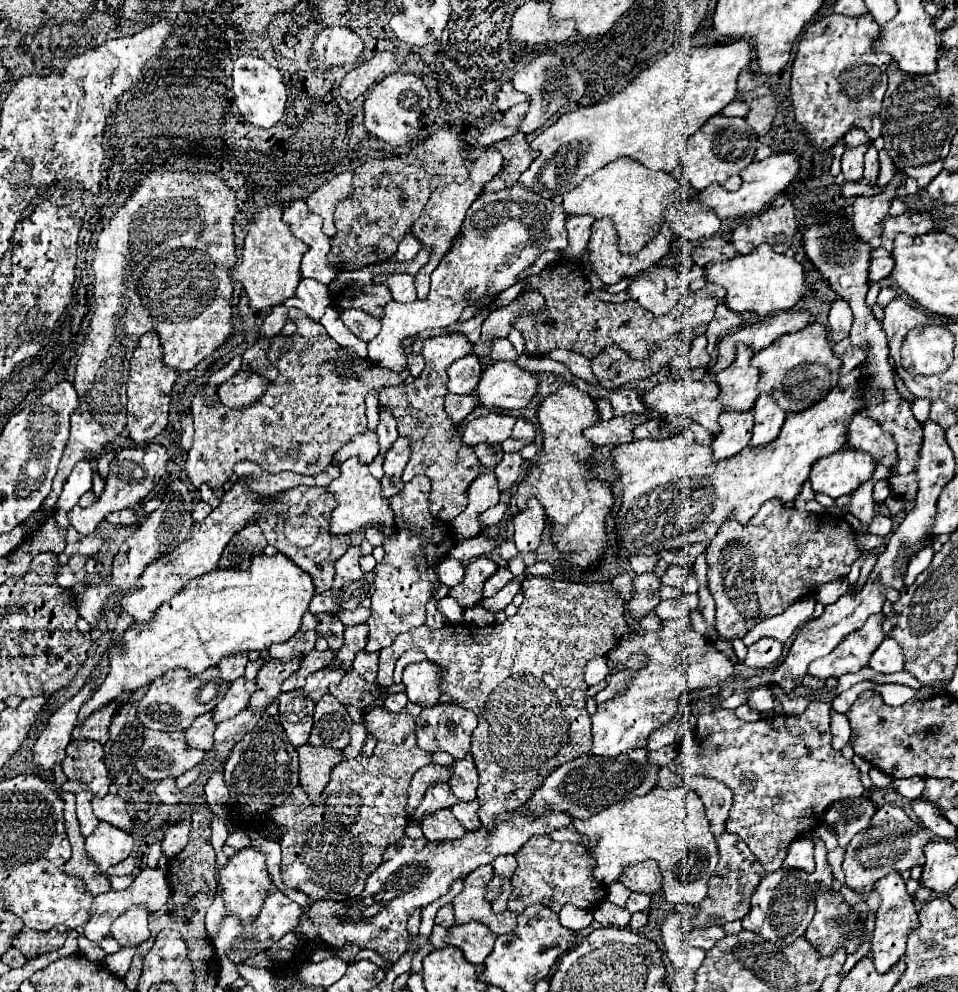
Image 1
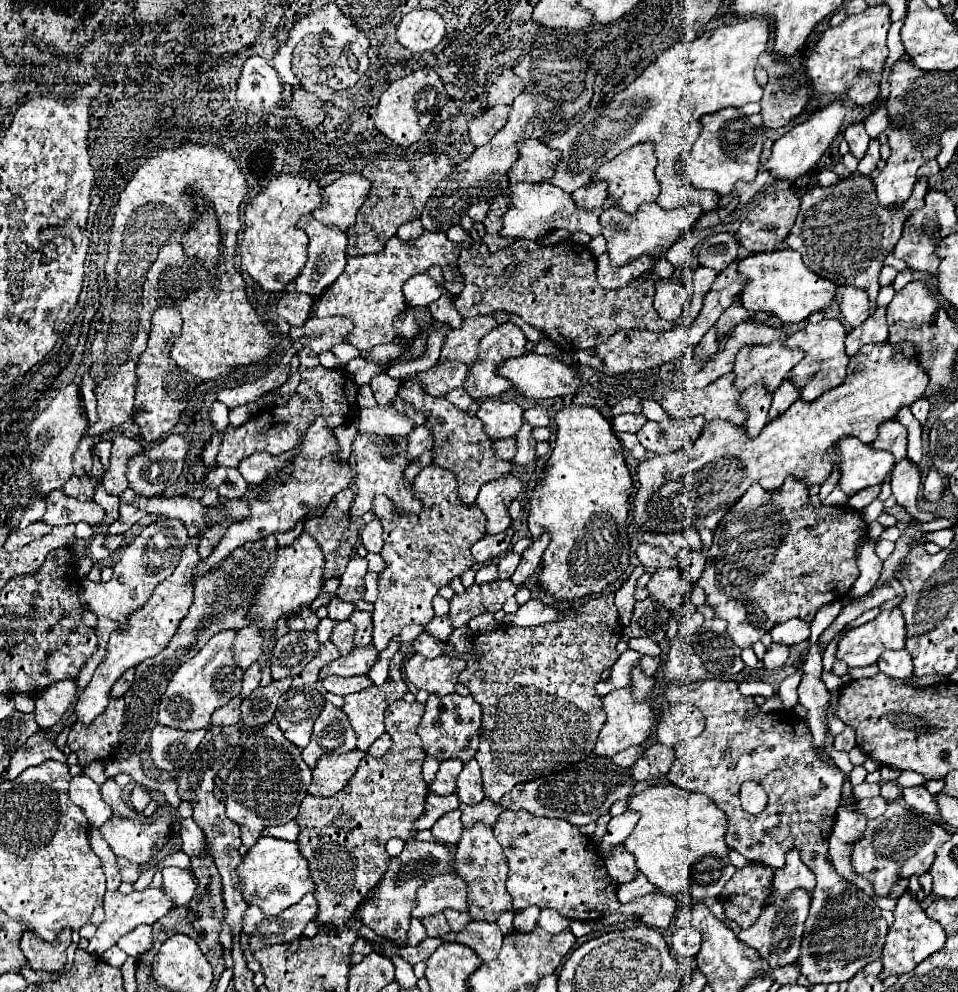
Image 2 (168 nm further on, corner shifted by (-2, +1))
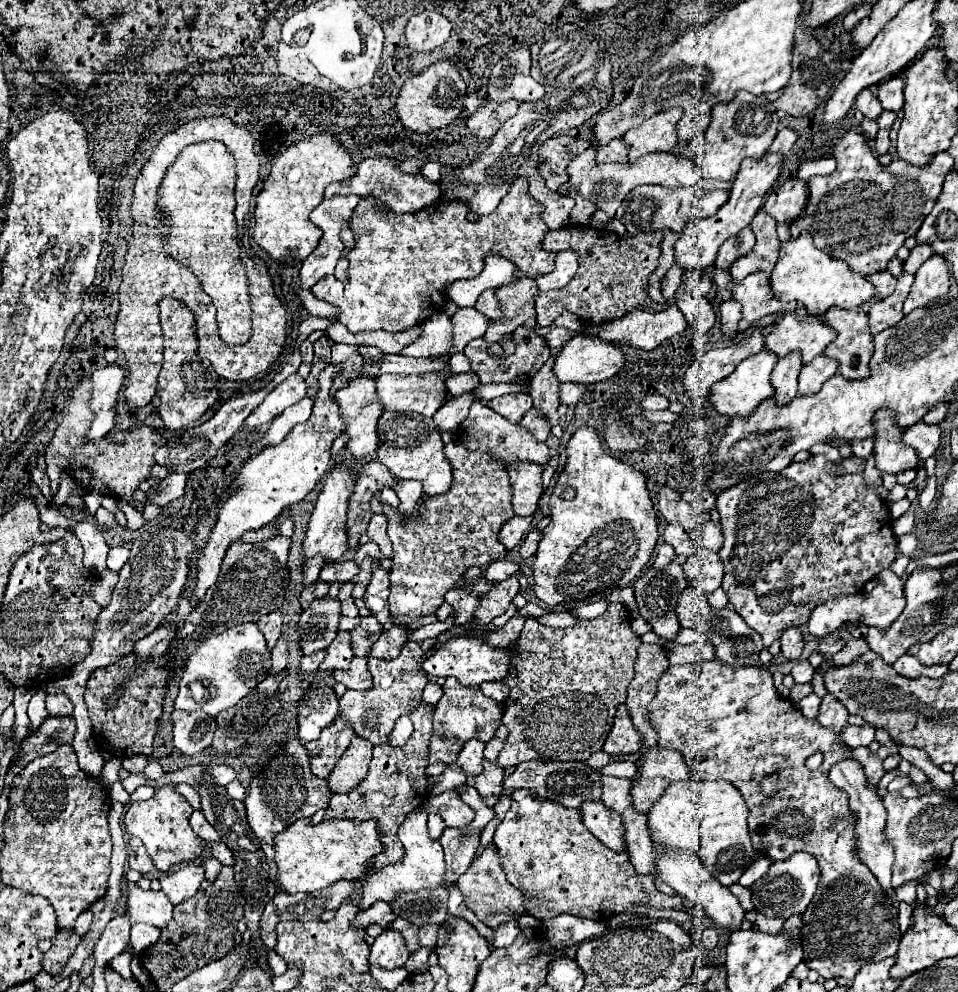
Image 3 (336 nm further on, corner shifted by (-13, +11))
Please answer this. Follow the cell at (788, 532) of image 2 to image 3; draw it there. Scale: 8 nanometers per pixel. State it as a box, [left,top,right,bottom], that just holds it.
[717,454,897,648]

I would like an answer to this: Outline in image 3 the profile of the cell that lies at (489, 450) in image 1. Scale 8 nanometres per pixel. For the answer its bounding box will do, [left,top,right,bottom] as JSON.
[519,408,551,442]

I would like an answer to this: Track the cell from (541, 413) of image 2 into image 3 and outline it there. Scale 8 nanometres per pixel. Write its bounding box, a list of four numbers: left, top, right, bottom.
[561,382,587,404]

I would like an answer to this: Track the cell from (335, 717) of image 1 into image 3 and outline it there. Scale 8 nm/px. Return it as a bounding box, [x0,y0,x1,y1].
[305,718,355,778]

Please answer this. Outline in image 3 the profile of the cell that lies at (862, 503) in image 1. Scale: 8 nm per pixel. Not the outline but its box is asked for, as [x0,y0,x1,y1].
[807,568,905,638]

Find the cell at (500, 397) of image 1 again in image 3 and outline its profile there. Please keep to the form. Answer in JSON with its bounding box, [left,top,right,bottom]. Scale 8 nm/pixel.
[553,334,627,384]

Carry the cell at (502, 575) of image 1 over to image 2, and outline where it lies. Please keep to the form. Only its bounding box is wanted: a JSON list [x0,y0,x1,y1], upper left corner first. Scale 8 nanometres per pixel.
[498,552,520,580]

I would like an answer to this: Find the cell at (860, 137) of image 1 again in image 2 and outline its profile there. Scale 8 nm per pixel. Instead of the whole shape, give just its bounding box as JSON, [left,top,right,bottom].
[864,106,890,140]

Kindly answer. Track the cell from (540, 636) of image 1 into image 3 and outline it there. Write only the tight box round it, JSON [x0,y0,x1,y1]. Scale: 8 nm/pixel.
[497,604,641,768]

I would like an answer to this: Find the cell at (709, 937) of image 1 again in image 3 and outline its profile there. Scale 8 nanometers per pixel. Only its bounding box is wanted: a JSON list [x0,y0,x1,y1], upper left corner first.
[699,928,719,950]

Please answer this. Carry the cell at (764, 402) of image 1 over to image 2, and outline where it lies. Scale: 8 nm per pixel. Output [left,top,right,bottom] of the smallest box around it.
[768,380,800,420]

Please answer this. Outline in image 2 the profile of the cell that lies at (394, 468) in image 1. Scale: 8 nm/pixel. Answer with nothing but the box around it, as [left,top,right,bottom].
[406,426,432,460]

